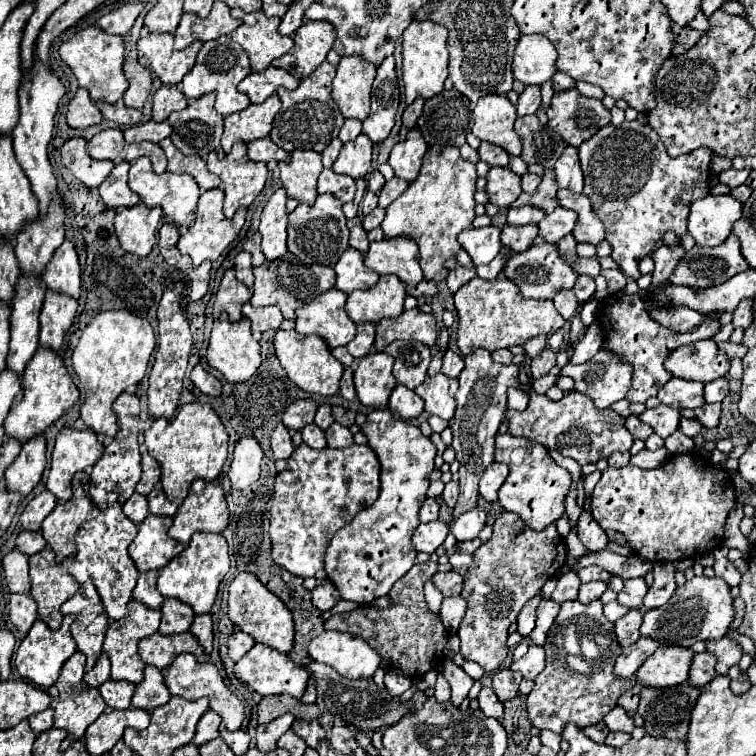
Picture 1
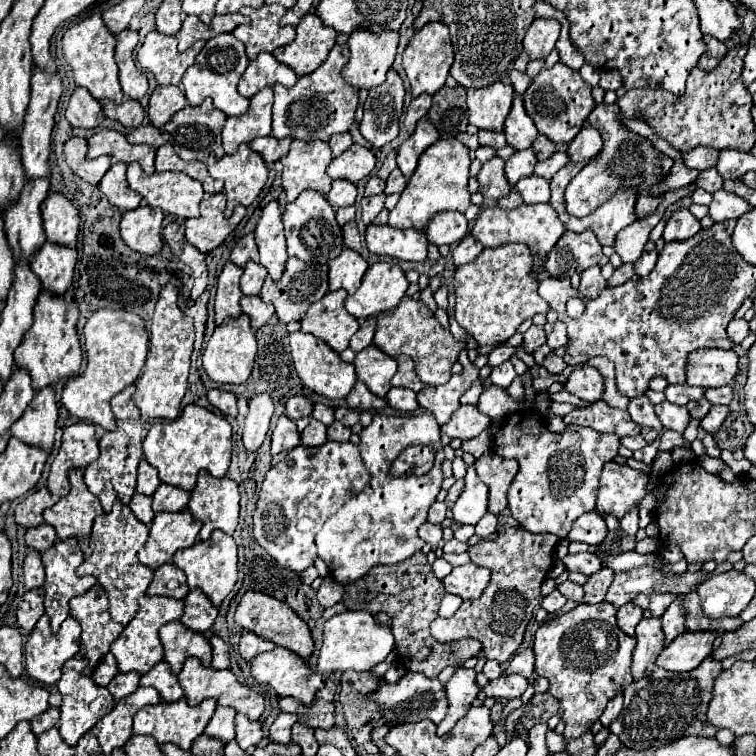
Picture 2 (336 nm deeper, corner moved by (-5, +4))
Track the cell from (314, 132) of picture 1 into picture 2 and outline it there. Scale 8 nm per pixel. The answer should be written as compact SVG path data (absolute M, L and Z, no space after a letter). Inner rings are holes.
M335 44L327 54L327 60L311 74L301 76L295 86L287 88L275 84L275 104L273 104L273 136L275 138L299 138L299 140L329 140L331 134L347 132L355 120L355 110L359 102L359 90L349 86L341 78L341 70L349 60L347 44Z

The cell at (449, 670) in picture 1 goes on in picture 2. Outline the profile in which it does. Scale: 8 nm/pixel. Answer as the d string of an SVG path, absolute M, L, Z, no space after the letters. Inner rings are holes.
M459 668L451 680L447 682L447 698L449 698L449 712L447 718L443 722L437 724L437 734L447 734L457 720L461 720L467 710L471 708L473 700L477 698L477 694L481 692L475 680L475 670L467 670L467 668Z

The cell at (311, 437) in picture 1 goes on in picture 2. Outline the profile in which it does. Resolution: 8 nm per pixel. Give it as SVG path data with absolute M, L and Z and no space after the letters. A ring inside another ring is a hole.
M311 418L309 426L301 432L301 444L305 446L321 446L327 442L327 428L317 422L315 418Z

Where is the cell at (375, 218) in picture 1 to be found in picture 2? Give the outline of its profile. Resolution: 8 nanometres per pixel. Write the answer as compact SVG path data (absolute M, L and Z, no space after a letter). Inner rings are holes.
M377 194L377 196L369 196L361 200L361 210L363 210L363 222L371 224L375 220L375 216L383 210L385 204L385 194Z

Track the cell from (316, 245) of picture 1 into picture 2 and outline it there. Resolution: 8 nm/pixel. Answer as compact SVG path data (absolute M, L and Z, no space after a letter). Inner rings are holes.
M305 190L303 194L299 194L295 202L285 206L283 224L285 224L289 256L297 256L299 260L305 260L305 262L327 264L343 250L343 234L335 220L335 210L329 206L325 196L317 194L315 190Z

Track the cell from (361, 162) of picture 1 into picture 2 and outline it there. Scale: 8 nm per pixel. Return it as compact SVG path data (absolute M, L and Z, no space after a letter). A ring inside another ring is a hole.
M353 144L347 152L341 156L333 158L333 162L327 168L327 174L337 180L349 180L349 182L359 182L361 178L369 176L371 170L375 168L375 154L359 144Z

